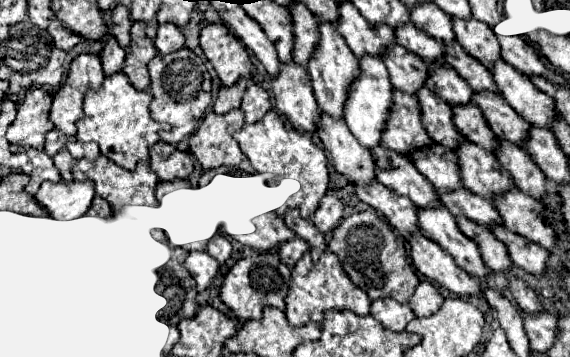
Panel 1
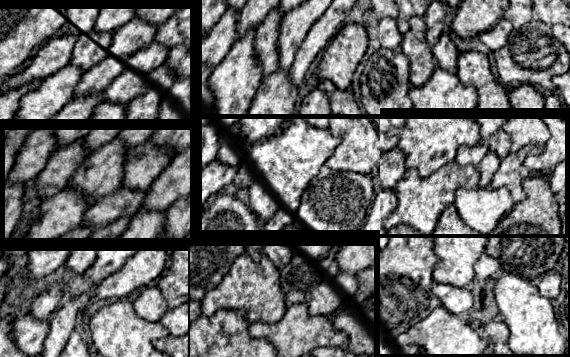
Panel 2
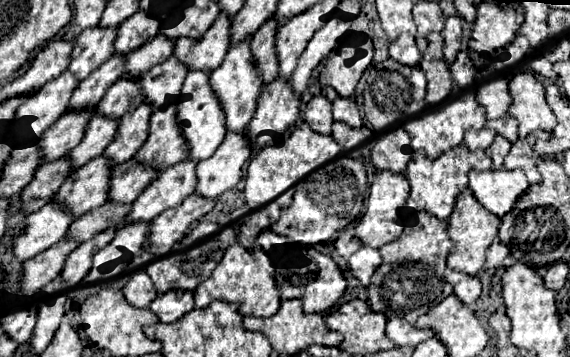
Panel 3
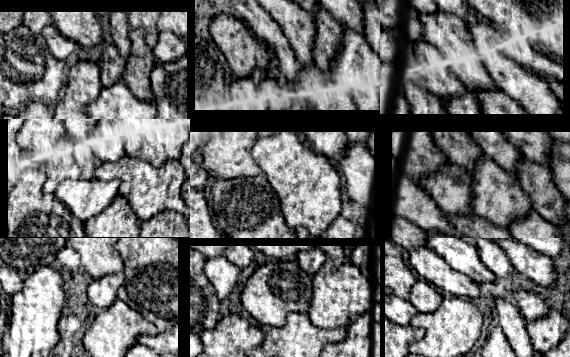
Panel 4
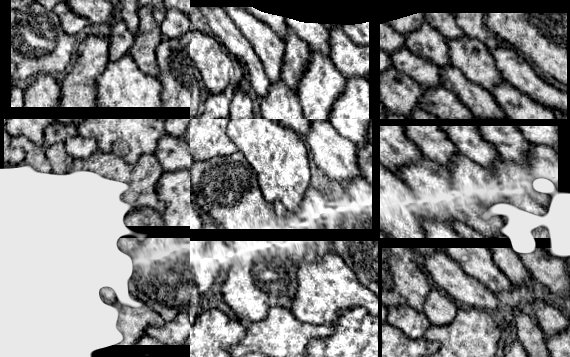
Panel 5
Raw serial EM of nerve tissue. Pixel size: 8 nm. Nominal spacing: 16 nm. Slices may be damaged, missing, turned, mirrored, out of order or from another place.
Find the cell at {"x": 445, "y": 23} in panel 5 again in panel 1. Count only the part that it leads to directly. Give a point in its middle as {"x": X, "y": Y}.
{"x": 452, "y": 1}

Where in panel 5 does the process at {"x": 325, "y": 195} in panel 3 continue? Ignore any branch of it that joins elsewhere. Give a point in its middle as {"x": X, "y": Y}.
{"x": 228, "y": 186}

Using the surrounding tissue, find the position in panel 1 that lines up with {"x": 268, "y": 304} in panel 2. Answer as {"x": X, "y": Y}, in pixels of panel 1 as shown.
{"x": 303, "y": 306}

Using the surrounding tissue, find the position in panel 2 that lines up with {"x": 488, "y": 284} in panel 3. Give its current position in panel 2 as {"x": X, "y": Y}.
{"x": 480, "y": 294}

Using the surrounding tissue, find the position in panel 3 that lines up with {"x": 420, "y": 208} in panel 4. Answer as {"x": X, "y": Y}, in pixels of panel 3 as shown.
{"x": 151, "y": 200}

